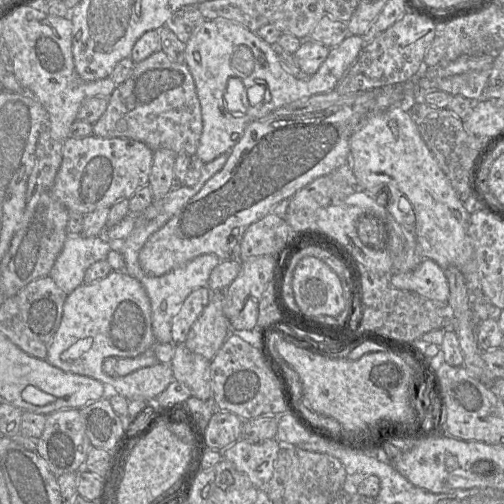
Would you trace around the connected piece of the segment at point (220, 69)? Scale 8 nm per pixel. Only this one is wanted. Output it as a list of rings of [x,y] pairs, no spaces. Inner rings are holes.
[[[206,19],[186,42],[185,47],[185,63],[195,82],[203,125],[195,156],[204,164],[209,163],[218,156],[231,151],[251,122],[261,120],[278,108],[301,98],[334,90],[358,58],[364,45],[365,41],[362,36],[348,35],[339,45],[330,48],[327,58],[316,73],[307,79],[299,79],[283,66],[274,47],[255,32],[227,19]],[[255,85],[265,86],[265,93],[263,99],[257,105],[251,105],[247,98],[247,92]]]

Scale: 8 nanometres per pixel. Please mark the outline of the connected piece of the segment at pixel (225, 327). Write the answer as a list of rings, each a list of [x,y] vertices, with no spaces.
[[[211,291],[211,299],[192,325],[184,345],[211,361],[233,331],[223,311],[223,291]]]

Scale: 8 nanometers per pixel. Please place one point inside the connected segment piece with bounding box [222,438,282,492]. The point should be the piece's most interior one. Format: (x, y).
(256, 460)

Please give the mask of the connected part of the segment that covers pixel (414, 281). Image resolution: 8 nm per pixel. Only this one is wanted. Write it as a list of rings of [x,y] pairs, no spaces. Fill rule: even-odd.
[[[424,259],[411,272],[390,275],[390,286],[440,302],[447,302],[449,298],[445,270],[431,259]]]

